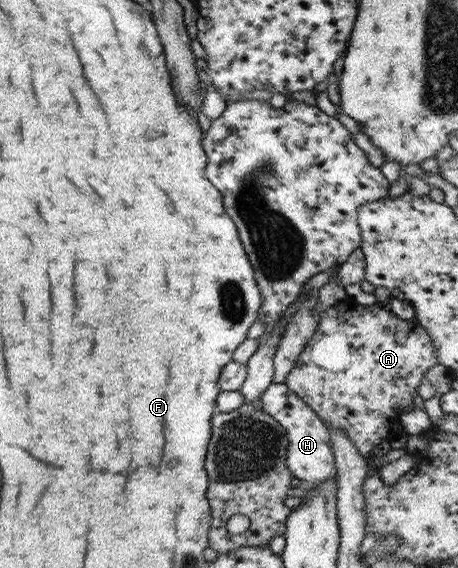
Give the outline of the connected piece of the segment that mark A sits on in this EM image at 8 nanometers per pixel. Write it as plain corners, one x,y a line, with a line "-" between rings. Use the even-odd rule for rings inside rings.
346,297
321,312
313,335
298,354
283,383
329,427
341,428
357,448
359,456
367,459
368,452
381,440
391,441
407,434
401,428
399,415
417,402
417,388
425,372
436,365
438,361
431,337
414,318
399,319
387,307
360,305

